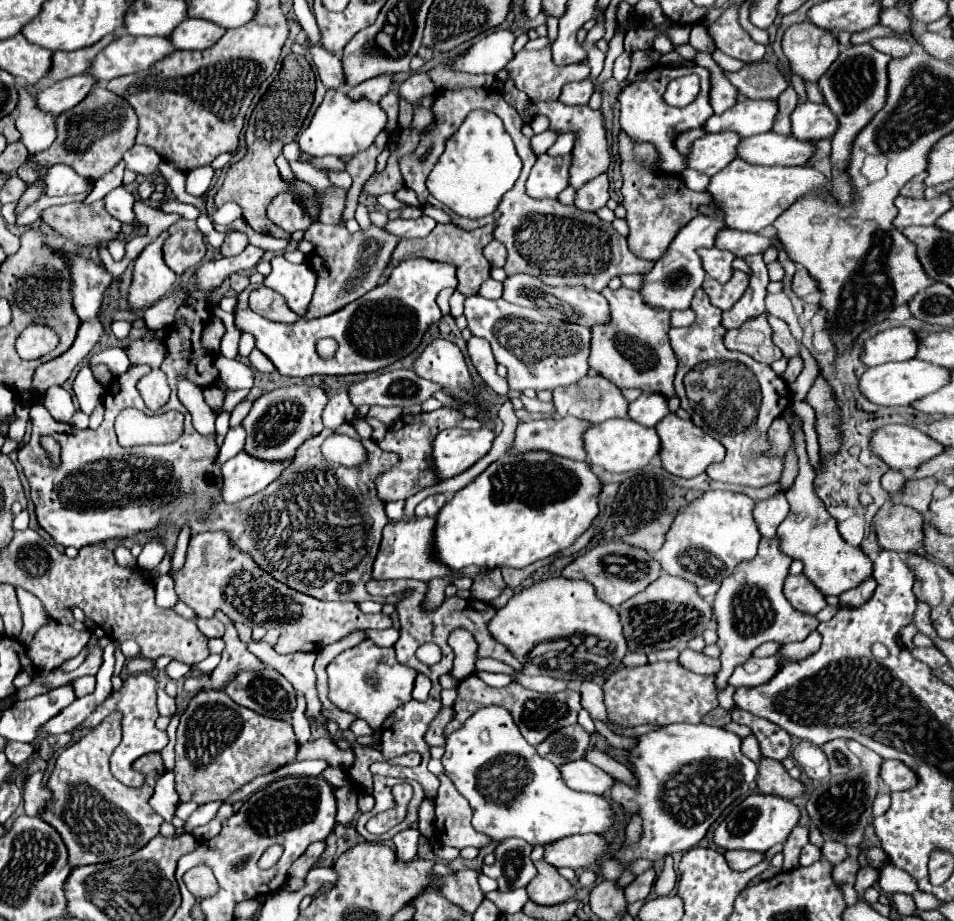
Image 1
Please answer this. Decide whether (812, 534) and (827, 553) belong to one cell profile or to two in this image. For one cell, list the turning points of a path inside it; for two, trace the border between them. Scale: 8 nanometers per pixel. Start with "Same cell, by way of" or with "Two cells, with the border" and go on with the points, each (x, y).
Same cell, by way of (823, 542)

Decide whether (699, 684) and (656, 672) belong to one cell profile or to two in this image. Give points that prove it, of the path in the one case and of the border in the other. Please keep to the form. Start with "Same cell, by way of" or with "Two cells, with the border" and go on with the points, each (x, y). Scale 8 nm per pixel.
Same cell, by way of (677, 680)

